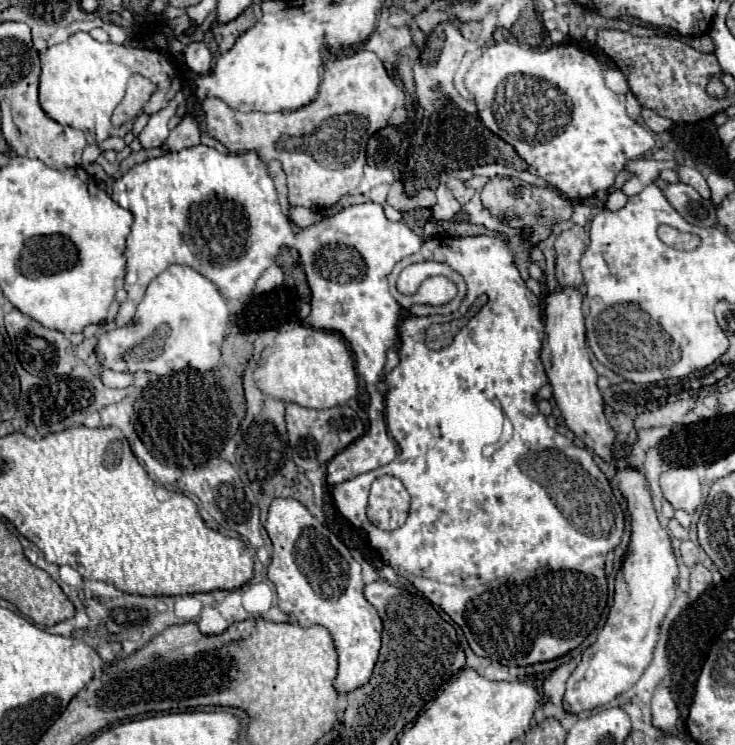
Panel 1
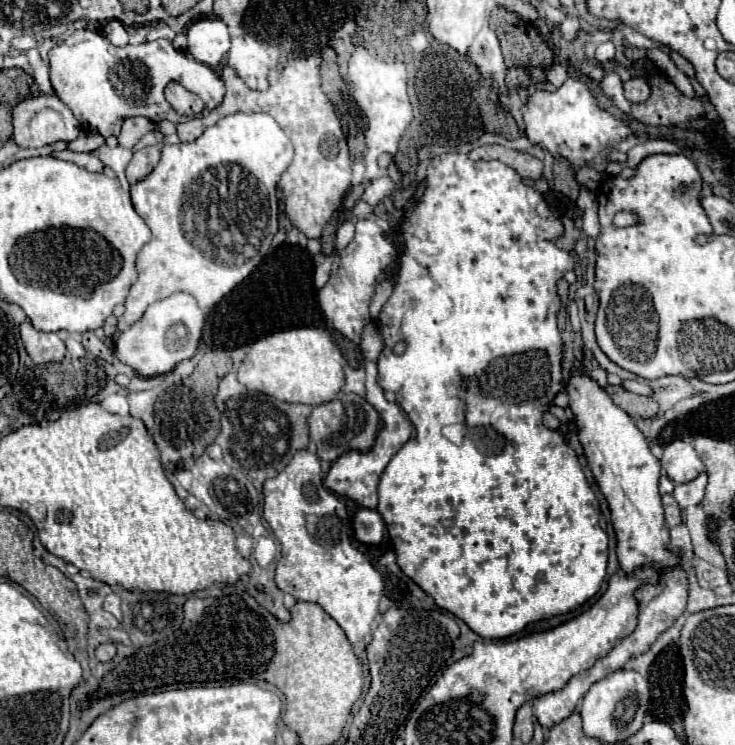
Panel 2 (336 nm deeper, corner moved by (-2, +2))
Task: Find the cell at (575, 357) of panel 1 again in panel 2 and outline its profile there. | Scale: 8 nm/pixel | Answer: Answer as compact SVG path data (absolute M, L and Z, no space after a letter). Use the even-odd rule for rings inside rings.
M574 372L568 382L568 396L570 396L570 408L576 416L578 438L584 446L588 466L600 486L600 492L604 494L610 506L612 524L618 536L616 554L622 570L634 572L640 566L654 566L664 574L664 578L658 584L646 584L638 590L636 594L640 602L638 626L630 636L626 636L620 642L620 646L610 650L610 654L600 658L590 670L572 676L564 688L536 696L532 700L534 716L538 718L542 728L550 728L568 718L574 712L578 700L588 692L588 688L594 682L598 682L598 678L606 678L606 674L620 670L630 658L646 652L654 644L654 640L662 632L666 632L684 612L688 598L688 580L686 572L682 570L680 558L678 554L666 550L670 536L664 524L664 510L658 492L660 460L652 456L644 434L634 426L630 416L624 410L618 410L618 406L610 402L606 390L600 388L590 376L586 376L584 372Z

